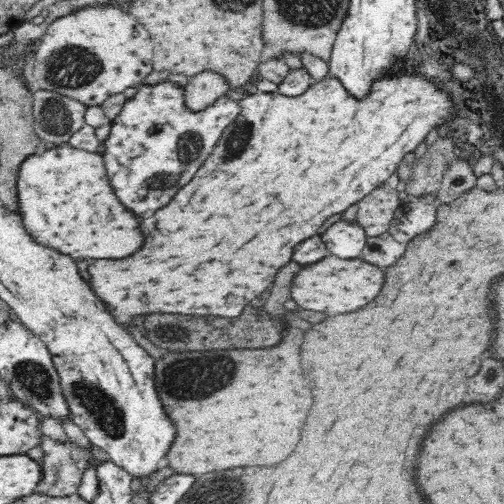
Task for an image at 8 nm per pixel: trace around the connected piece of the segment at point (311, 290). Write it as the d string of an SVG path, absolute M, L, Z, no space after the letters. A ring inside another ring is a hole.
M328 256L322 262L304 268L292 286L292 299L302 308L328 312L328 314L348 314L356 312L368 302L372 302L384 288L386 270L364 262L364 260L340 260L336 256Z

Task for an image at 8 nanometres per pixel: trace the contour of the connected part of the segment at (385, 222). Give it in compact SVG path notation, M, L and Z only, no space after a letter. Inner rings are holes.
M384 183L358 202L355 222L365 231L367 238L385 235L390 229L401 204L398 193L390 184Z

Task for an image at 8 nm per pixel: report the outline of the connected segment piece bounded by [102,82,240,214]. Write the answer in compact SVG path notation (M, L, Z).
M169 82L154 86L140 86L138 92L126 101L118 118L113 120L111 133L104 141L103 157L114 192L134 212L164 208L180 188L184 188L196 174L196 170L213 153L224 129L236 118L240 107L237 101L224 96L207 106L206 111L193 113L184 105L182 87Z

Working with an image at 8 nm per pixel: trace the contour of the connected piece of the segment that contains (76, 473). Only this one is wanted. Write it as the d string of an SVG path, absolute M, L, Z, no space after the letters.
M45 436L41 440L41 448L45 452L42 460L45 473L36 494L64 498L77 493L82 472L86 470L88 453L72 442L61 445Z

